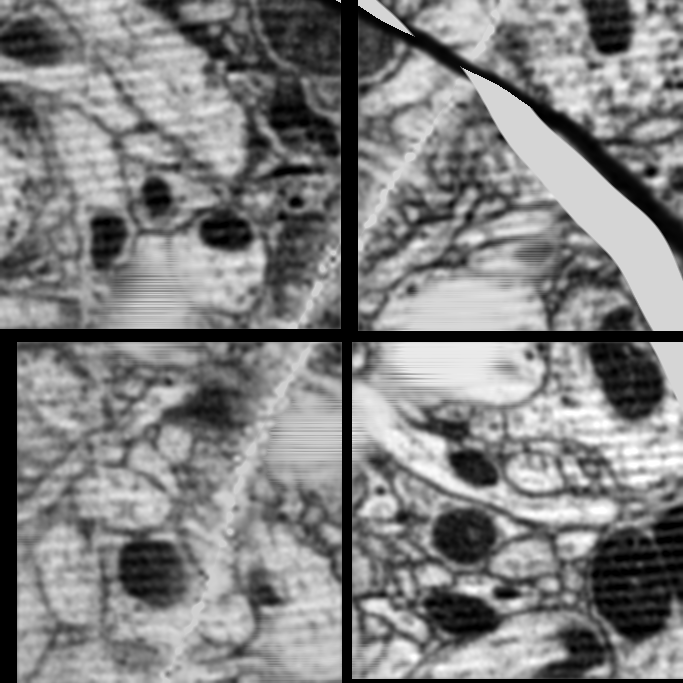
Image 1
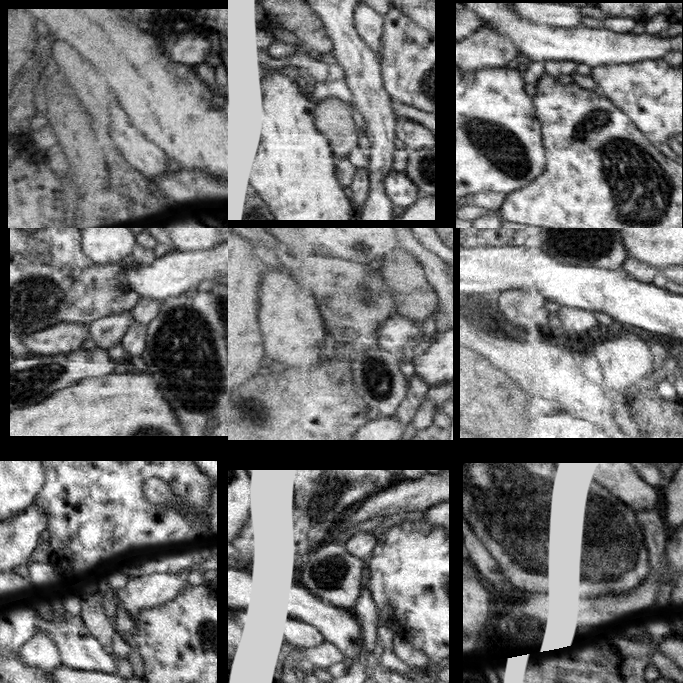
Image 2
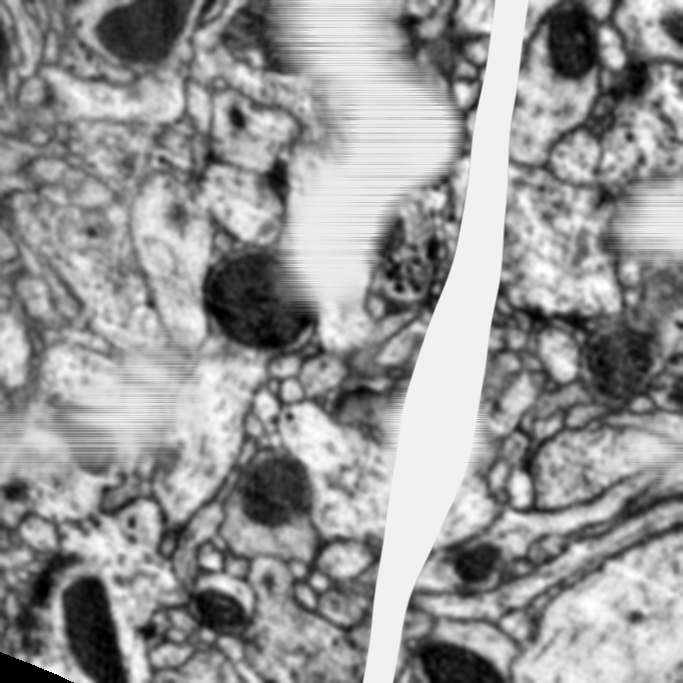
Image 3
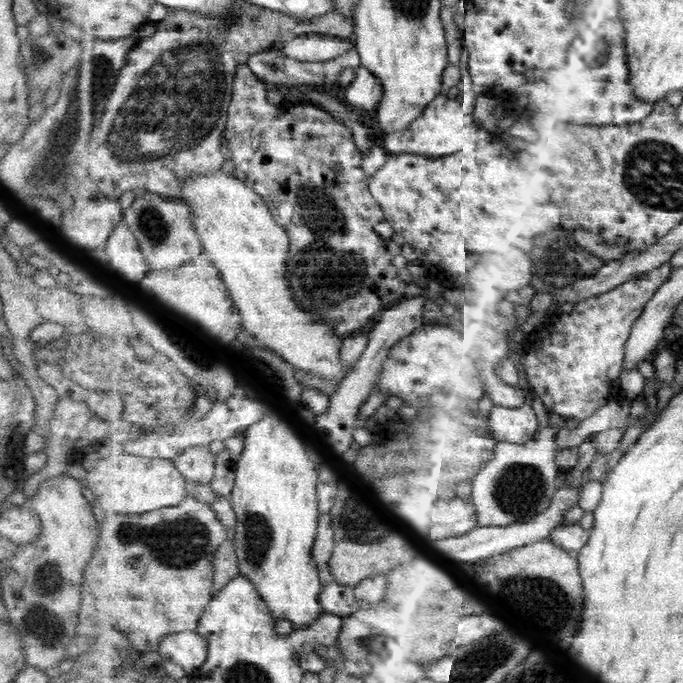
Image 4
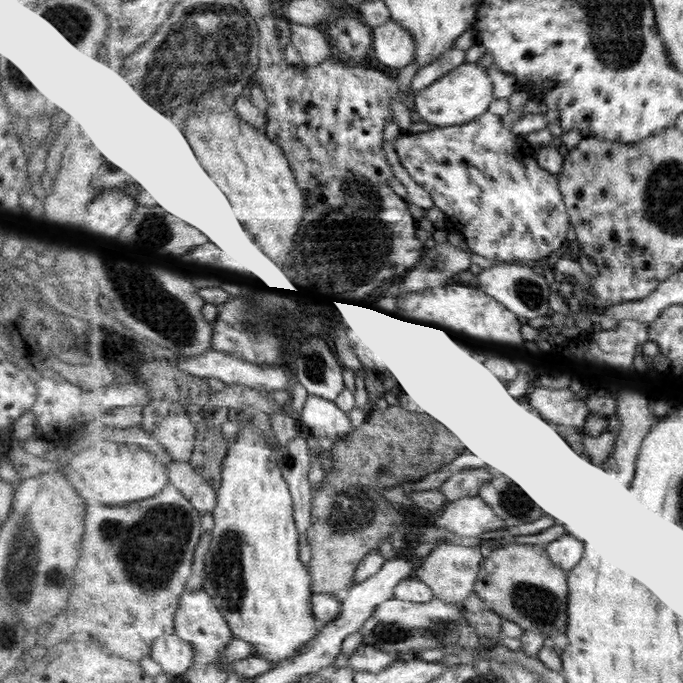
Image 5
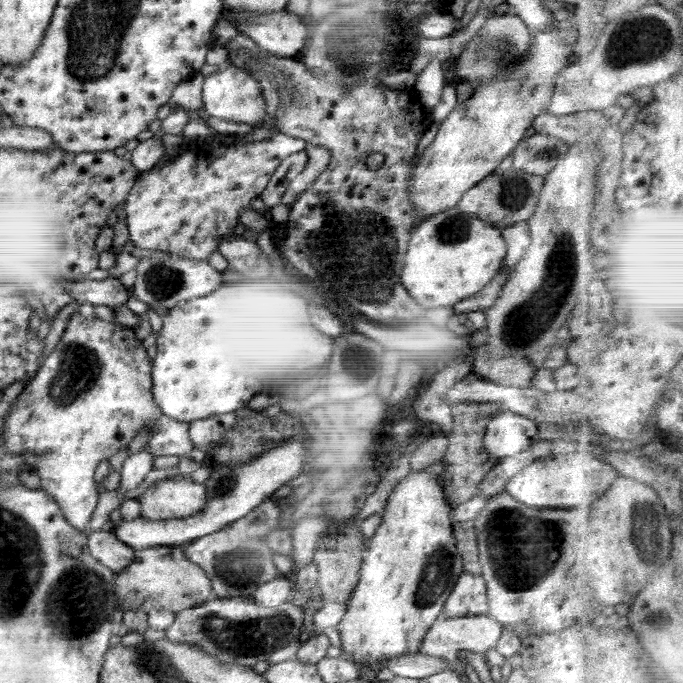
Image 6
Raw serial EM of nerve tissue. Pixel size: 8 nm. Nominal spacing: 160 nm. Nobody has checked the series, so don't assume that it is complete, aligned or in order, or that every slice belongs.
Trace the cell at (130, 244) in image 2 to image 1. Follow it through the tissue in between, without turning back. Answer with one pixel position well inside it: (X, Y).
(534, 481)

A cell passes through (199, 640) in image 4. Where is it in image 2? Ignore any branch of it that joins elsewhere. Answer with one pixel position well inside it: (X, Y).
(448, 358)

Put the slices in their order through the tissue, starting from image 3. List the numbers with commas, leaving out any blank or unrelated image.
3, 4, 5, 6, 1, 2

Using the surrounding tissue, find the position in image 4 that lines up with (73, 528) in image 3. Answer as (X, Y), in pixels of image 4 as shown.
(196, 627)

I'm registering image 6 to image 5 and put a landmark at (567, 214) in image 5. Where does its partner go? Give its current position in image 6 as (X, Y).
(122, 206)

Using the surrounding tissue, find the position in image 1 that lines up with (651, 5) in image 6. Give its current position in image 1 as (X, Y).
(19, 2)

